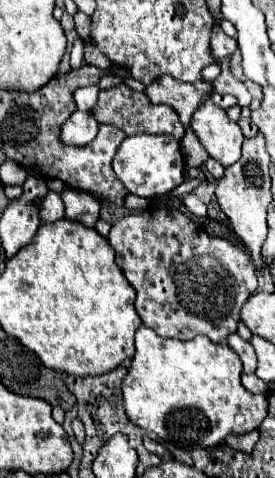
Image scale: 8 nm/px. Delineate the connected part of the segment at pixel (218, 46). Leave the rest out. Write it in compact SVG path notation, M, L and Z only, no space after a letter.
M215 25L213 31L211 31L211 51L213 51L217 63L219 63L223 57L233 55L235 49L237 49L237 41L235 41L233 37L227 37L227 35L221 31L221 27Z

